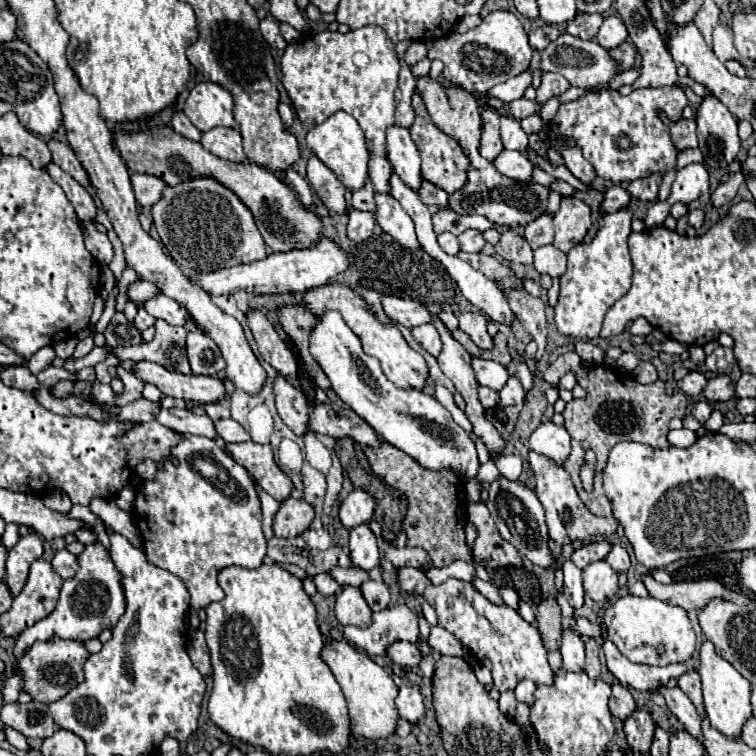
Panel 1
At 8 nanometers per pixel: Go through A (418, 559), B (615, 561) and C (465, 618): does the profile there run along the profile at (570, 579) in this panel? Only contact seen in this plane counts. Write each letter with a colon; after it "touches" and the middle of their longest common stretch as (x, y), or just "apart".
A: apart
B: apart
C: apart

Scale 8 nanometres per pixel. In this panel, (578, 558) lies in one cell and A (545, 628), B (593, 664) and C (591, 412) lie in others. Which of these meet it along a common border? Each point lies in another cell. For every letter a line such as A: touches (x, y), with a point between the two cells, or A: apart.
A: apart
B: apart
C: apart

